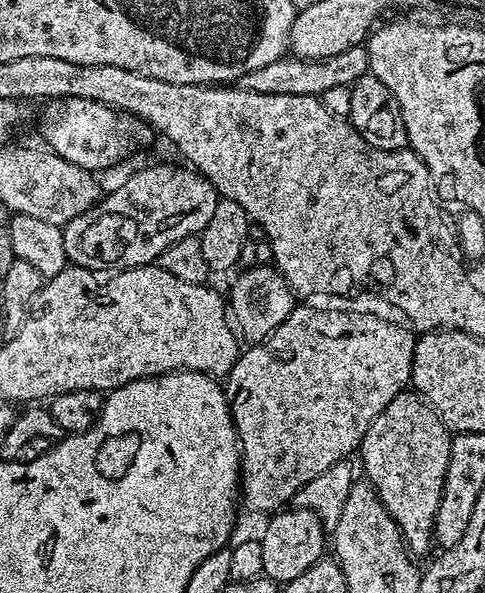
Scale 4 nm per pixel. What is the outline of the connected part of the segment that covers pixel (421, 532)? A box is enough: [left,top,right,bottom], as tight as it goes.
[357,391,452,555]

